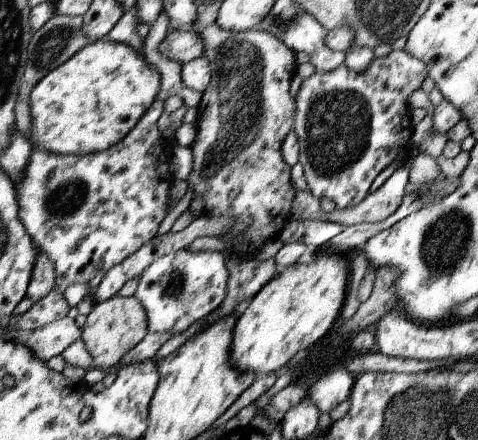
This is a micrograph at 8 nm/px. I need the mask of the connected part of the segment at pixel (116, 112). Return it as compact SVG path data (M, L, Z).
M108 39L91 42L40 80L30 94L33 148L86 157L126 138L155 104L163 86L163 76L137 51Z

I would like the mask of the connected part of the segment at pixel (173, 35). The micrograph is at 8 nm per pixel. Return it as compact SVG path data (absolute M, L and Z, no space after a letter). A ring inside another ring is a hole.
M173 30L160 42L158 50L171 62L187 63L202 57L207 52L207 43L202 34L196 34L196 30Z

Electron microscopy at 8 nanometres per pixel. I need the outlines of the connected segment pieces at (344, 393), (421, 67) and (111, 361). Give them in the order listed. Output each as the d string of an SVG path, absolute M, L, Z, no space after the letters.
M340 369L330 371L306 388L310 400L321 413L329 414L340 402L348 399L356 377Z
M394 48L386 56L376 57L374 60L370 60L372 64L368 64L368 68L364 72L359 72L352 70L351 67L342 64L330 72L315 72L309 78L302 81L298 93L296 95L296 126L294 134L298 138L299 142L299 161L304 168L304 176L307 180L307 185L309 186L309 191L316 198L328 198L336 204L335 208L340 208L340 210L350 209L351 207L356 207L367 197L368 192L370 192L370 186L374 182L374 178L385 170L392 162L400 161L401 170L404 171L405 163L408 162L410 157L410 150L413 148L412 135L414 134L414 124L411 120L412 109L408 103L408 98L412 94L421 88L422 82L428 77L428 72L426 65L417 58L408 54L405 49Z
M114 295L106 302L94 304L92 309L87 310L87 319L81 332L81 338L95 360L91 369L116 370L124 354L134 349L147 336L147 324L147 310L143 302L134 295Z

